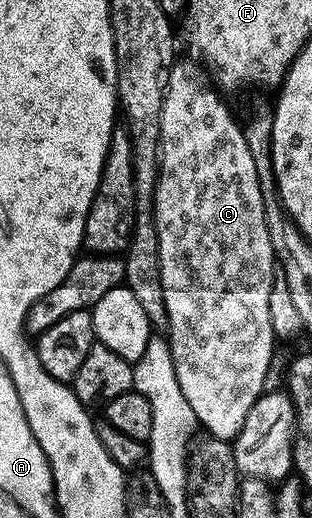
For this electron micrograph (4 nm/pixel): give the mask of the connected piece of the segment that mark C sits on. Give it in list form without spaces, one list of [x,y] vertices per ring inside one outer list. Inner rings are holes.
[[[178,61],[170,68],[160,113],[158,180],[154,185],[160,281],[164,285],[164,305],[170,322],[168,342],[180,390],[209,436],[233,441],[247,420],[248,409],[267,390],[266,375],[275,362],[276,336],[268,313],[268,293],[276,264],[272,241],[268,241],[256,161],[248,153],[242,123],[234,120],[229,105],[212,86],[207,72],[197,62],[189,62]]]

